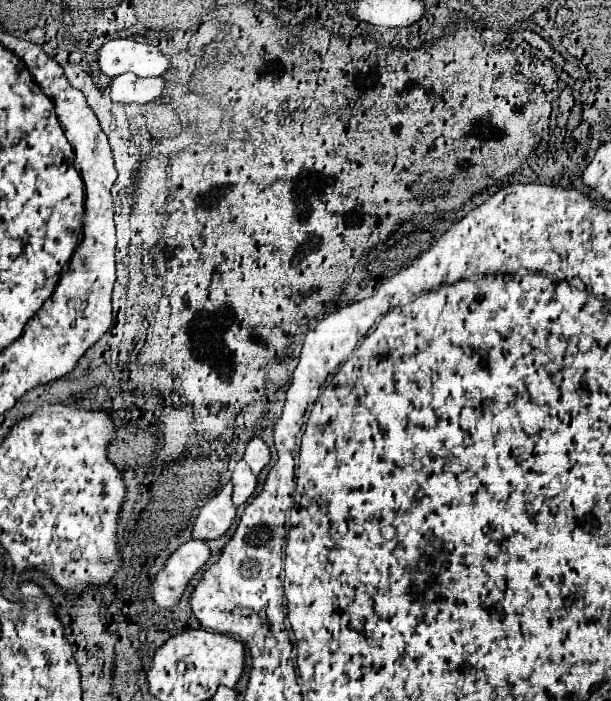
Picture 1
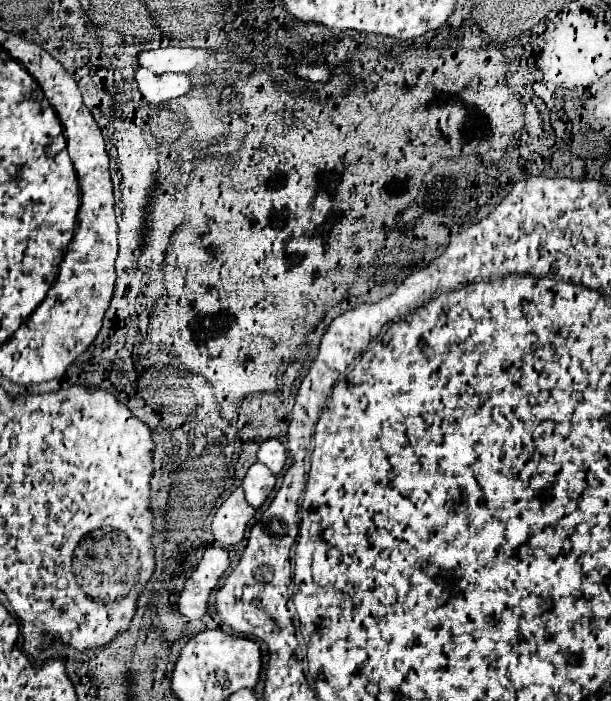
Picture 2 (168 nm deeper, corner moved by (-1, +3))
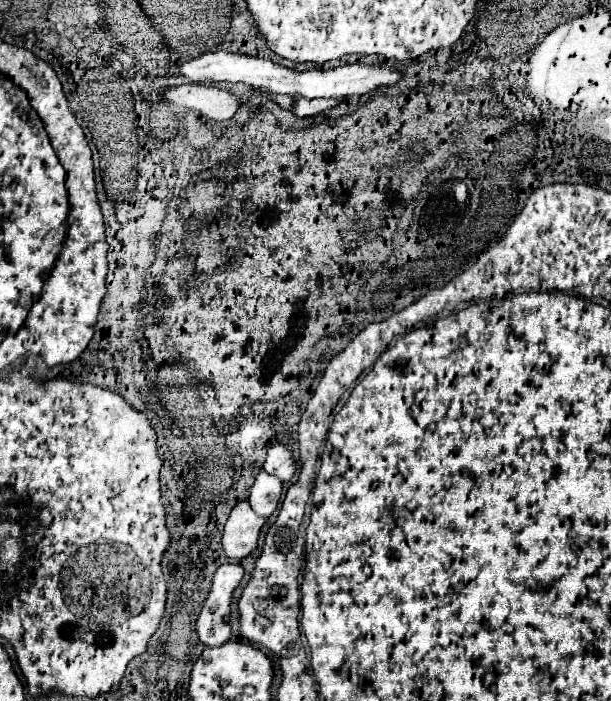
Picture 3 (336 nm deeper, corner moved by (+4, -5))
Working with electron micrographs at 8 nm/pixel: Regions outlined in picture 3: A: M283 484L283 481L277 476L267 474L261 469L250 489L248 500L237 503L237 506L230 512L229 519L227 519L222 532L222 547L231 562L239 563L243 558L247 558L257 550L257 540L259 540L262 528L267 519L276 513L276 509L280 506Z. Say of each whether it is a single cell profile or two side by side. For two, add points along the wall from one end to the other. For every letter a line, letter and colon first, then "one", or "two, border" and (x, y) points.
A: two, border (248, 500), (250, 508), (254, 513), (268, 518)

